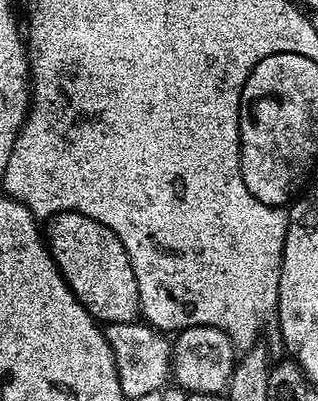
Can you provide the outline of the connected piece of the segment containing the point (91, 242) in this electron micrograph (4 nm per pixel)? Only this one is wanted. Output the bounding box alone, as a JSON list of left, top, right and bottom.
[47,212,141,324]

